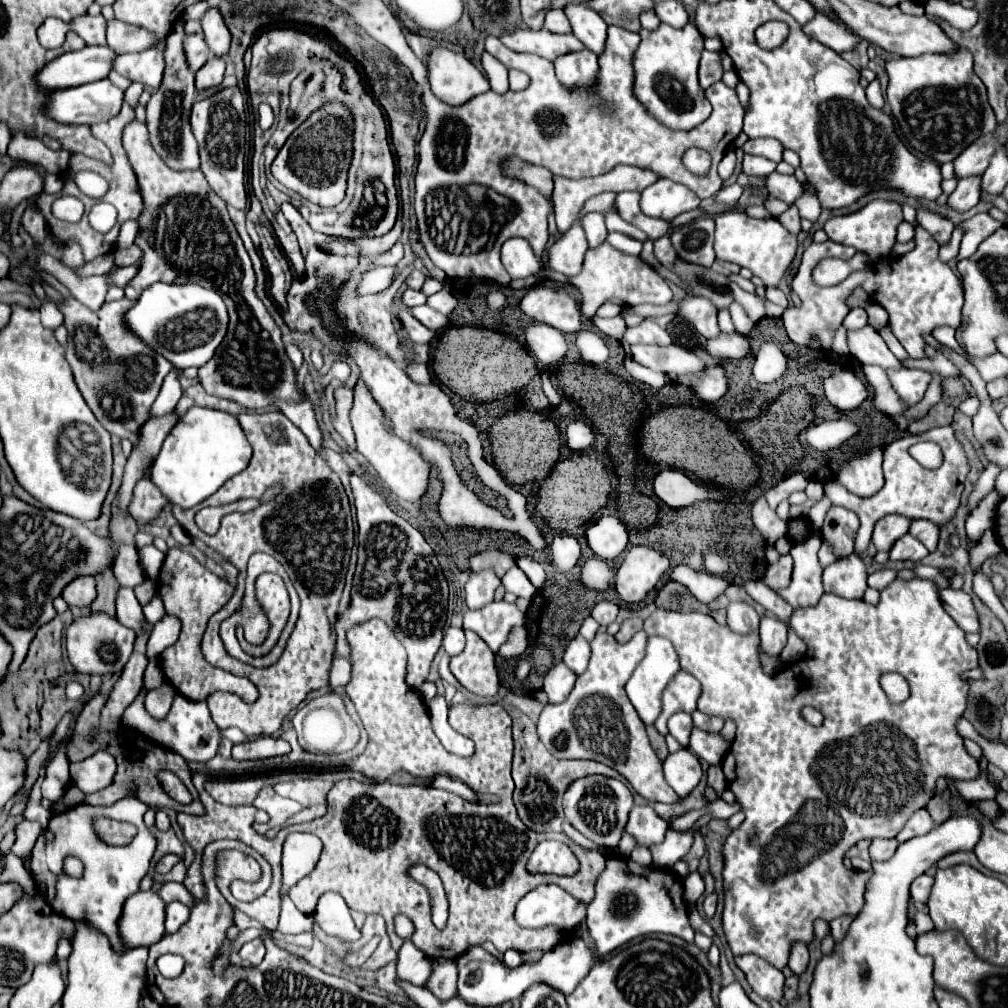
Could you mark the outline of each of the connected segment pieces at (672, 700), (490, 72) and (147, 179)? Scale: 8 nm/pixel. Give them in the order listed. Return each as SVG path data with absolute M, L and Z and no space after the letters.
M680 670L670 682L668 688L664 688L662 696L662 714L654 722L660 734L668 734L667 721L676 712L694 712L696 700L700 696L700 682L692 678L688 672Z
M488 52L482 54L482 68L484 68L494 92L502 94L509 90L508 70L492 54L488 54Z
M134 118L126 124L122 144L144 200L144 210L138 218L140 232L134 242L142 250L142 264L124 290L126 298L136 300L140 292L154 282L200 284L220 292L228 306L228 332L210 362L198 370L200 384L208 394L232 400L250 410L266 408L270 404L280 406L280 410L306 434L314 450L320 450L322 430L316 422L314 406L296 390L296 374L286 358L280 330L254 292L256 278L252 262L228 216L224 200L208 188L202 170L168 168L150 144L146 122Z

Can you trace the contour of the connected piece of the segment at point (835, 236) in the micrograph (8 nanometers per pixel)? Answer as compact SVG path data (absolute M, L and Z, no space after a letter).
M870 200L864 208L846 214L846 216L834 216L824 224L824 230L832 242L852 246L858 252L866 252L872 260L882 260L892 254L892 248L896 244L896 228L902 222L902 206L894 200Z

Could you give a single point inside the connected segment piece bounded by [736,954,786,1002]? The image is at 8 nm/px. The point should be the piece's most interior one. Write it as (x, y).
(767, 982)

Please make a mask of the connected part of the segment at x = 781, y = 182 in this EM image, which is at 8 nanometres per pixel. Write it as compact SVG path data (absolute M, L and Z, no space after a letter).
M778 172L770 174L770 178L766 180L766 188L772 196L784 200L786 204L794 204L800 198L800 192L804 192L796 176L784 176Z

